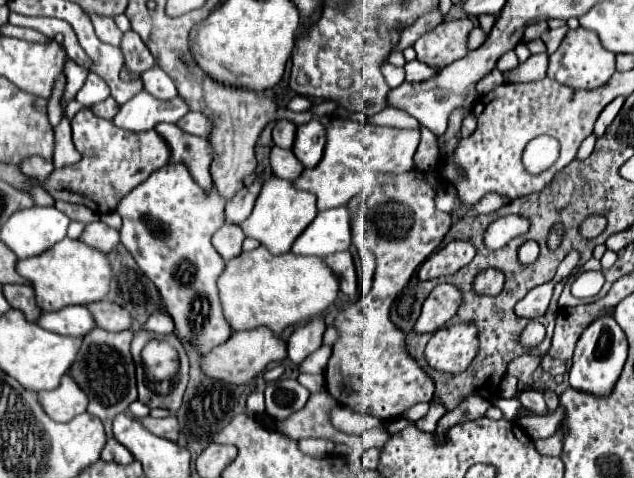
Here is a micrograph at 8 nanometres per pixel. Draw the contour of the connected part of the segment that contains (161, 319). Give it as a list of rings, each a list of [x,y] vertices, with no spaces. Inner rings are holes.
[[[157,311],[153,313],[153,317],[149,317],[149,321],[145,325],[141,325],[141,329],[145,331],[153,331],[153,333],[161,333],[161,335],[167,335],[167,333],[173,333],[173,321],[169,315]]]

